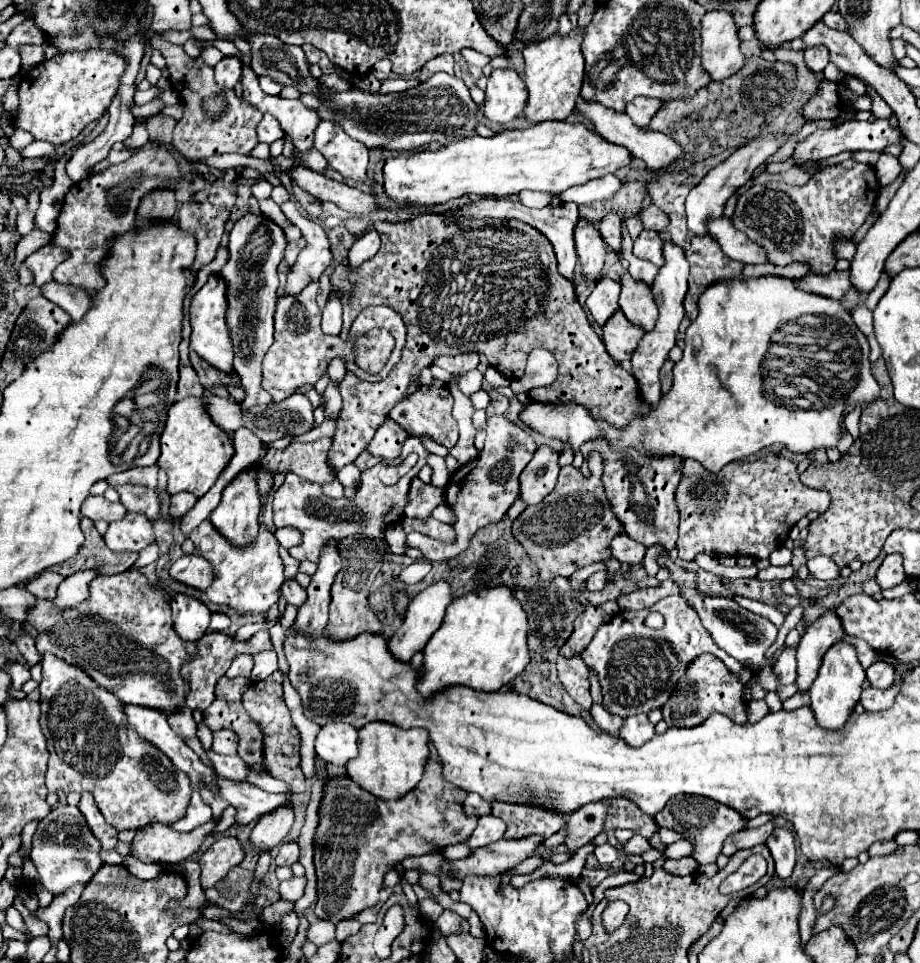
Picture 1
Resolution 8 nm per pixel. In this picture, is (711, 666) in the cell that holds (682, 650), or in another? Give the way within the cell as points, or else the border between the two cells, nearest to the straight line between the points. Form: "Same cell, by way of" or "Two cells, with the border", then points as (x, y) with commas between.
Two cells, with the border (679, 680), (687, 672), (688, 666), (698, 656), (705, 653), (717, 656), (737, 676)

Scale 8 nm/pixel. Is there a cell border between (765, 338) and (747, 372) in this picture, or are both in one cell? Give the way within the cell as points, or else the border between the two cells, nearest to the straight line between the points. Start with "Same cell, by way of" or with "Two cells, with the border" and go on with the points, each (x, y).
Same cell, by way of (757, 355)

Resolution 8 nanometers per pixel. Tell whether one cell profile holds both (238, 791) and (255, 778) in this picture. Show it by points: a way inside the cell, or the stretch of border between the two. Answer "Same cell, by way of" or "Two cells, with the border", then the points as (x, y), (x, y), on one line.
Two cells, with the border (246, 781), (258, 786), (261, 790), (265, 790), (265, 792), (271, 792), (272, 794), (289, 793), (290, 795)

